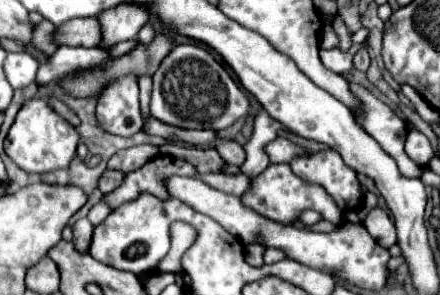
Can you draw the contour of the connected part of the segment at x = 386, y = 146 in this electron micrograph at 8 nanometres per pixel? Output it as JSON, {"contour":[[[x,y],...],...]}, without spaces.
{"contour":[[[350,84],[352,96],[358,100],[360,110],[354,112],[354,120],[364,128],[366,134],[370,134],[380,148],[396,160],[398,170],[406,178],[418,178],[422,168],[408,158],[404,152],[404,140],[406,140],[406,122],[396,116],[394,110],[390,110],[380,98],[376,98],[370,90]]]}

